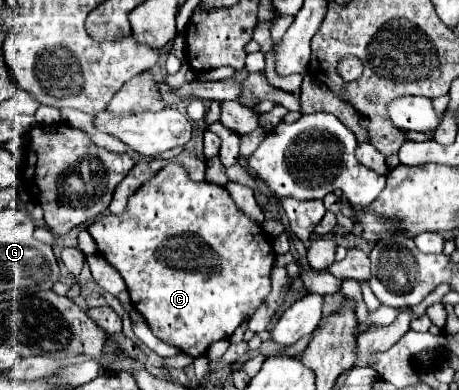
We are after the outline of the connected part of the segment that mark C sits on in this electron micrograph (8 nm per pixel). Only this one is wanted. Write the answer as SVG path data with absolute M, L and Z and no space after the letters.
M167 164L145 182L129 198L123 214L103 216L87 230L97 244L97 254L125 278L131 302L153 334L193 358L205 354L213 342L227 340L243 322L243 316L253 316L271 290L269 274L275 262L271 238L235 206L223 186L193 182L177 164Z

